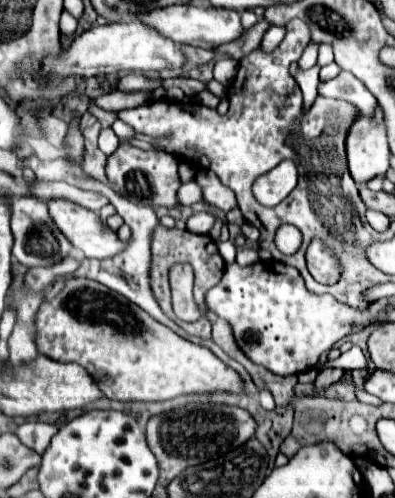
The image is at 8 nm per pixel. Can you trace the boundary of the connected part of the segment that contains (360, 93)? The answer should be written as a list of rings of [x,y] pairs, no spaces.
[[[340,72],[336,78],[318,84],[318,96],[324,98],[338,98],[354,104],[358,110],[370,114],[370,108],[376,106],[376,98],[370,90],[350,72]]]

